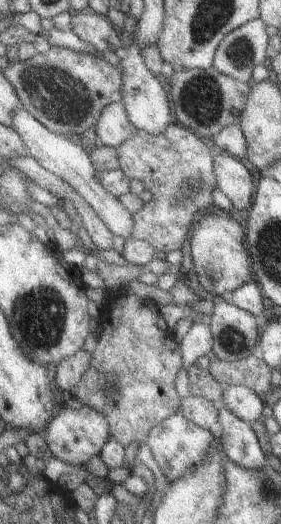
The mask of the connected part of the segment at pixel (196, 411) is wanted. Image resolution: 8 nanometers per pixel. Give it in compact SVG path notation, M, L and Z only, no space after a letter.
M190 395L181 398L179 413L200 428L209 430L213 435L216 435L221 430L218 407L219 405L204 397Z

